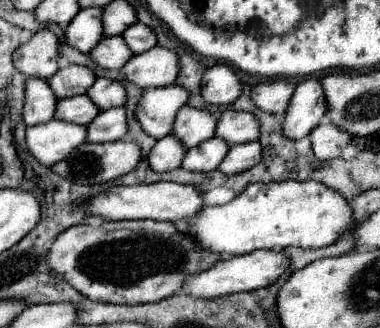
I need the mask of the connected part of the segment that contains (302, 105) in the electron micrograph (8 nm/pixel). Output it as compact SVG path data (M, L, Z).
M304 79L296 85L292 101L284 117L284 135L290 139L302 139L320 123L326 113L324 89L318 79Z

